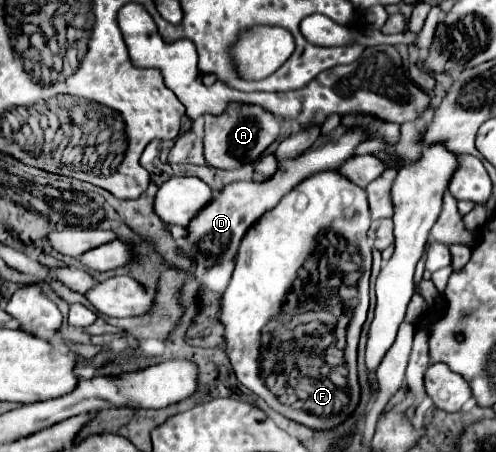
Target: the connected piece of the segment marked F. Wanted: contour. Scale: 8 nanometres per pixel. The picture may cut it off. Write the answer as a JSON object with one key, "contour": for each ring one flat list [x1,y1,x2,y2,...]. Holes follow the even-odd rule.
{"contour":[[340,171,314,173,306,177,306,181,298,183,290,193,286,193,280,203,270,209,270,213,264,213,258,223,252,225,250,233,240,243,236,269,228,289,224,291,220,321,226,325,226,353,236,377,242,385,262,397,270,407,274,407,272,399,278,397,278,401,282,401,282,405,286,405,286,409,294,413,290,420,315,431,329,430,343,423,352,415,360,401,360,385,356,375,358,341,370,307,372,265,372,249,366,241,368,227,370,209,366,201,366,191,346,179],[308,329,316,329,320,333,320,339,310,339],[326,329,330,329,330,337,326,335]]}

